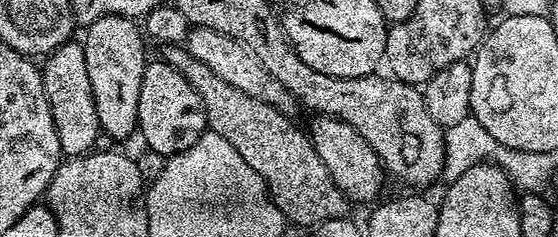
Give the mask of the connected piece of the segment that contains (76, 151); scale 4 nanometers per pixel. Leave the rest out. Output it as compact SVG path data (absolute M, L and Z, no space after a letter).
M83 43L60 44L53 52L47 53L44 62L44 93L50 106L50 114L54 118L60 151L68 158L86 156L97 147L96 139L101 139L102 133L98 110L94 106L94 94L90 90L90 73L86 71Z

